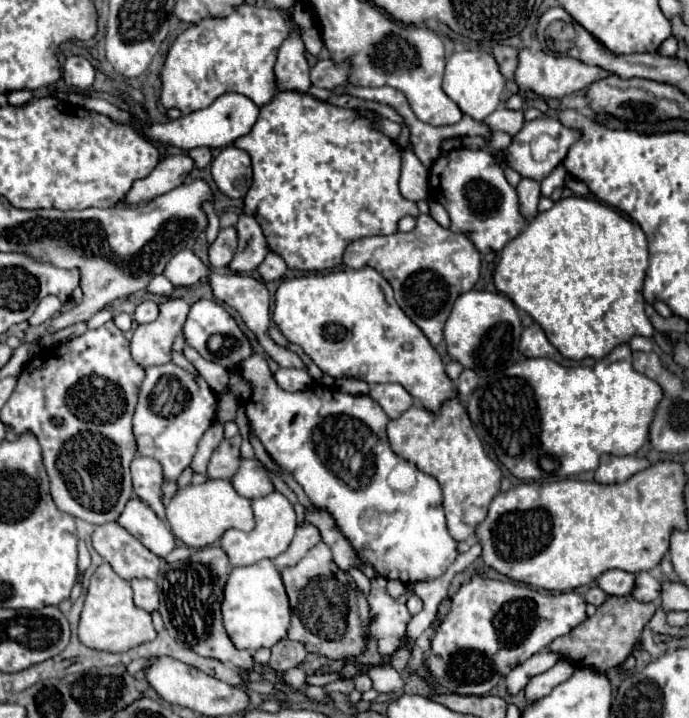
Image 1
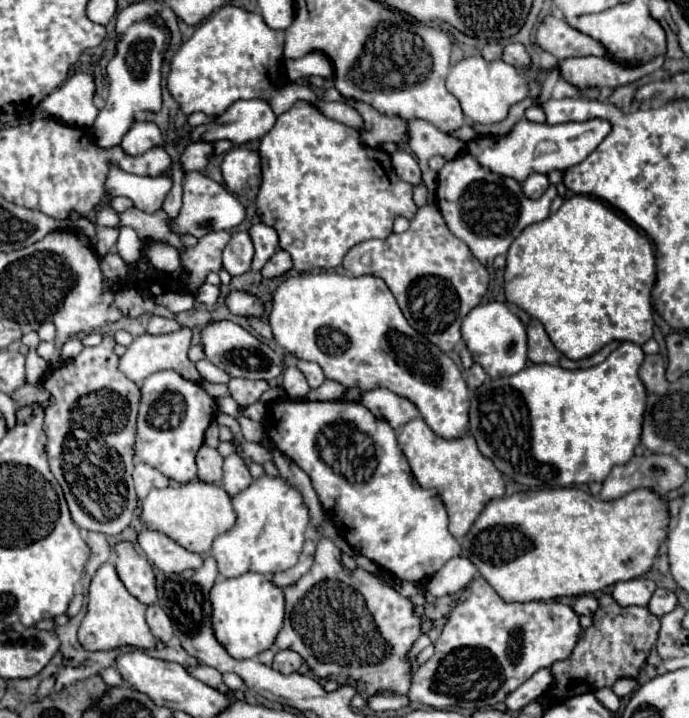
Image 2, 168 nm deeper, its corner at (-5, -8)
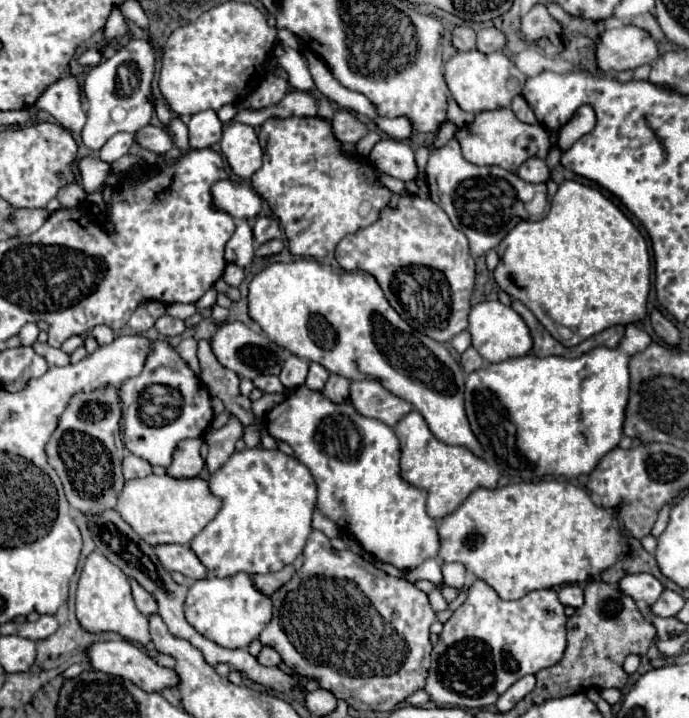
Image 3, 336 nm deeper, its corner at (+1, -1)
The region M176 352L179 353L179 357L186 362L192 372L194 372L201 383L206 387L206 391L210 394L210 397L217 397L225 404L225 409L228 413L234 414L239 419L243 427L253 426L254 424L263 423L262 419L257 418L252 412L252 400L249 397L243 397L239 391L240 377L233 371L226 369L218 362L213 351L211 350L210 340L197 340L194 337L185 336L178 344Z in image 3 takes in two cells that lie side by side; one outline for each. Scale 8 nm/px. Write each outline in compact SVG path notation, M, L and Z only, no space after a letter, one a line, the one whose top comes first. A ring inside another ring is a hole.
M185 336L178 344L176 352L179 353L179 357L186 362L192 372L197 377L201 374L201 365L199 364L197 356L198 340L194 337Z
M210 340L198 341L197 356L201 365L201 374L198 378L210 397L222 400L226 411L234 414L243 427L262 424L263 420L252 412L252 400L240 394L240 377L218 362L211 350Z

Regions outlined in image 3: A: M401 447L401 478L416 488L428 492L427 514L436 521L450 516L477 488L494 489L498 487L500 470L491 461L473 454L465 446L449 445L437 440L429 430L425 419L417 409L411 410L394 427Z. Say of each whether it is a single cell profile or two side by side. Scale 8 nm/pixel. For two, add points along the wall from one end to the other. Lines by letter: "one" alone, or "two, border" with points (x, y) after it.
A: one

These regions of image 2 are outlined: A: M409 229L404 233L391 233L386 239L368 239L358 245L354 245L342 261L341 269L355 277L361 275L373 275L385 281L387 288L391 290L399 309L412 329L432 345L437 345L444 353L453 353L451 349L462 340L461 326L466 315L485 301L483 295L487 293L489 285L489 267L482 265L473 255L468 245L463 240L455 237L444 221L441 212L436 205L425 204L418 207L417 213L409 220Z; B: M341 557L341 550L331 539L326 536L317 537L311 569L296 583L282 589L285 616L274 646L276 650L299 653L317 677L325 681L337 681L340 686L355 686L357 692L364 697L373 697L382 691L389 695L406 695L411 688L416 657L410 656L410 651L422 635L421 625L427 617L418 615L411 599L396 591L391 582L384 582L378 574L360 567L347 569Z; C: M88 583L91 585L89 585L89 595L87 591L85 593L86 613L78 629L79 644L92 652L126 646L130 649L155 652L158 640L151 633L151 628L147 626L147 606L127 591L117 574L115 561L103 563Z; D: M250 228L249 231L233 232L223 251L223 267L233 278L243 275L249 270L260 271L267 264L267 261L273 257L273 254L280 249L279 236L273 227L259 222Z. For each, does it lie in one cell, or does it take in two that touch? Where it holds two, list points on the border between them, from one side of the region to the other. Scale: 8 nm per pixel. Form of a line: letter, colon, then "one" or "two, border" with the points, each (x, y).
A: one
B: one
C: one
D: two, border (248, 231), (253, 246), (251, 269)

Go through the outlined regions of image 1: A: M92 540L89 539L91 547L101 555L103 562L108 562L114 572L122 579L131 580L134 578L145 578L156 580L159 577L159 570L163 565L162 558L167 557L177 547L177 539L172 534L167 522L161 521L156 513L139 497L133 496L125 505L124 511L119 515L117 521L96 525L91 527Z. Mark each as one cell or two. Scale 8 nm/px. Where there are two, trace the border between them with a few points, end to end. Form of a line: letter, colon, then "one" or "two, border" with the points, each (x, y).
A: two, border (116, 522), (139, 540), (161, 559)

